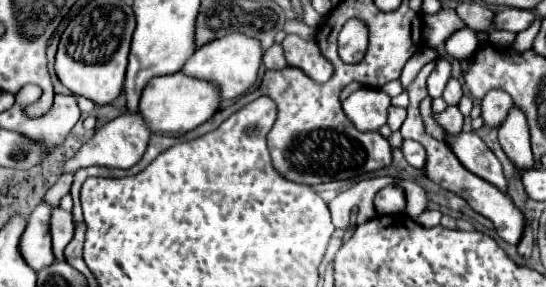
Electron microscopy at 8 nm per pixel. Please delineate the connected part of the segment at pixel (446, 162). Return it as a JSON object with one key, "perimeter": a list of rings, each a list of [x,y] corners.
{"perimeter":[[[432,60],[430,64],[426,64],[426,66],[418,72],[416,80],[408,86],[408,90],[406,90],[408,96],[410,96],[408,118],[404,120],[400,132],[402,132],[404,138],[412,138],[412,140],[420,142],[420,144],[426,148],[428,160],[426,160],[424,172],[426,172],[426,176],[428,176],[432,182],[436,182],[436,184],[440,184],[442,188],[446,188],[446,190],[458,194],[460,198],[464,198],[478,214],[482,214],[482,216],[486,216],[486,218],[490,218],[490,220],[494,222],[494,230],[496,230],[496,234],[498,234],[502,240],[506,240],[508,244],[518,246],[518,242],[522,240],[522,234],[524,234],[526,220],[524,220],[522,212],[512,204],[512,200],[508,198],[508,194],[502,194],[496,186],[488,184],[486,180],[480,180],[478,176],[472,176],[472,172],[468,172],[468,170],[456,160],[456,156],[452,156],[452,150],[450,150],[444,142],[438,142],[438,140],[434,140],[432,136],[428,136],[428,134],[424,132],[424,124],[422,124],[422,116],[420,116],[418,104],[420,104],[422,98],[428,96],[428,92],[426,92],[426,78],[428,78],[428,74],[436,68],[436,64],[438,64],[438,60]]]}

